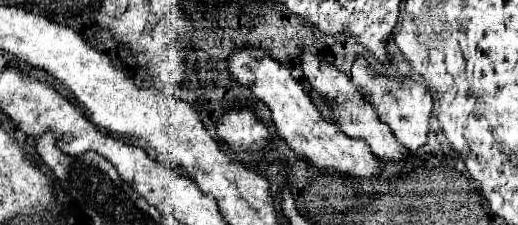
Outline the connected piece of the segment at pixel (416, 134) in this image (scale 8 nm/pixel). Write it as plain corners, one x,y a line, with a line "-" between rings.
358,58
354,62
350,78
352,78
354,86
366,96
366,102
372,102
372,106
378,108
378,114
382,116
380,120
390,126
392,134
396,136
396,140
402,146
416,152
420,146
426,144
428,122
430,122
430,116
432,116
432,96
420,82
416,82
412,78
394,80
394,78
380,76
378,72
374,72
368,66
368,62
364,58

